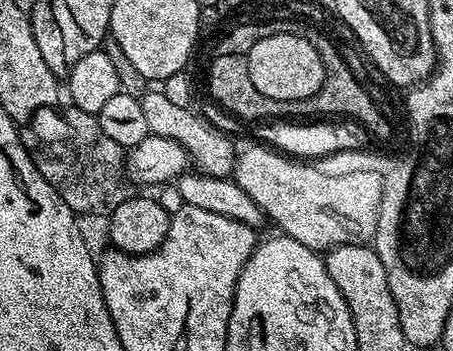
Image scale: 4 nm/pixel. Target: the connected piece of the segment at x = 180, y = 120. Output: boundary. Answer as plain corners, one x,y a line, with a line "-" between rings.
146,90
140,96
143,105
143,114
149,126
150,132
163,137
171,137
171,141
179,141
183,149
189,155
189,162
200,174
224,179
232,176
235,162
235,150
233,143
221,131
216,131
209,123
204,123
199,116
189,107
180,107
172,101
167,101
164,90

